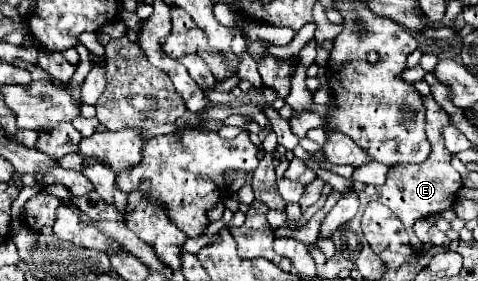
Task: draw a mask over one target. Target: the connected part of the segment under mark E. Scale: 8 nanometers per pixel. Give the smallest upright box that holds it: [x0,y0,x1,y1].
[358,97,462,241]

